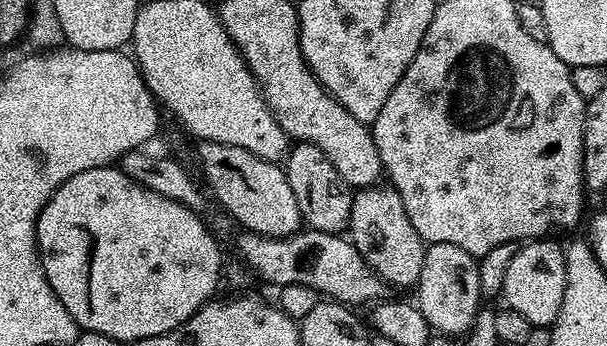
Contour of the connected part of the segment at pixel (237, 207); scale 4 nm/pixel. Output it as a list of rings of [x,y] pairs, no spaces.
[[[198,141],[196,147],[205,188],[208,193],[210,188],[211,195],[242,224],[243,230],[265,237],[290,237],[303,228],[296,195],[281,164],[265,161],[252,155],[252,151],[244,151],[244,147],[232,147],[228,143]]]

